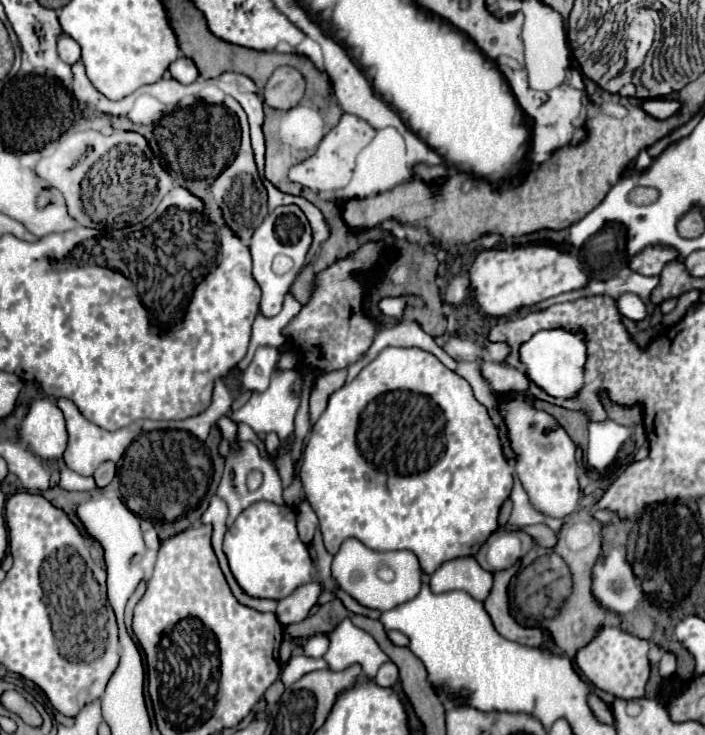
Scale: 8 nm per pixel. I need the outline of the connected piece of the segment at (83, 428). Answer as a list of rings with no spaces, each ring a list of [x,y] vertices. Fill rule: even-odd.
[[[60,398],[58,400],[58,408],[64,412],[66,416],[66,426],[68,426],[68,434],[70,434],[70,442],[68,442],[68,448],[64,452],[64,462],[70,470],[82,474],[82,476],[92,476],[94,470],[98,468],[98,464],[106,462],[106,460],[112,460],[112,462],[118,462],[122,458],[122,454],[126,452],[128,444],[132,442],[134,434],[128,430],[128,428],[122,428],[122,430],[116,430],[116,432],[108,432],[92,422],[88,422],[80,410],[76,408],[76,404],[68,398]]]

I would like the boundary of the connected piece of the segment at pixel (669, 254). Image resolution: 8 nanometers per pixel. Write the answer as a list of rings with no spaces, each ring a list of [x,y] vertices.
[[[650,246],[646,248],[644,252],[636,254],[632,260],[630,260],[630,268],[640,272],[640,274],[646,274],[646,276],[652,276],[652,274],[660,274],[660,270],[676,260],[678,254],[676,250],[672,248],[664,248],[664,246]]]

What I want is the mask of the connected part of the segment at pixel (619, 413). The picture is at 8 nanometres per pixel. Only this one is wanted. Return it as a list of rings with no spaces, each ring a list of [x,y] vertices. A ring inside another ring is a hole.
[[[600,392],[600,402],[604,404],[606,414],[616,420],[618,424],[624,426],[634,426],[642,422],[642,408],[640,406],[620,406],[620,404],[612,404],[606,396],[606,392]]]

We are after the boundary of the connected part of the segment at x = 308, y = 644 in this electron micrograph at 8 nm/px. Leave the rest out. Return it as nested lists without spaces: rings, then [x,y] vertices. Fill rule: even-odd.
[[[314,634],[308,640],[294,640],[304,646],[304,654],[312,658],[322,658],[324,652],[328,650],[328,636],[326,634]]]

